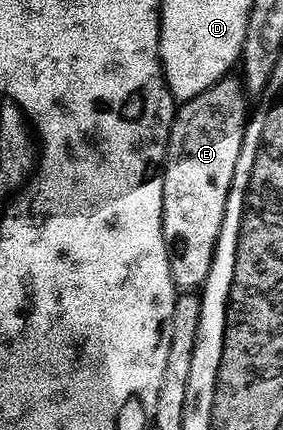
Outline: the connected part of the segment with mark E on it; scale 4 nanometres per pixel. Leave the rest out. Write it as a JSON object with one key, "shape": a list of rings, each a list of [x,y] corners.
{"shape":[[[234,77],[222,79],[192,102],[177,108],[164,177],[164,237],[170,248],[170,267],[175,286],[182,291],[203,288],[210,276],[213,259],[228,209],[230,190],[236,177],[248,124],[248,92]]]}

